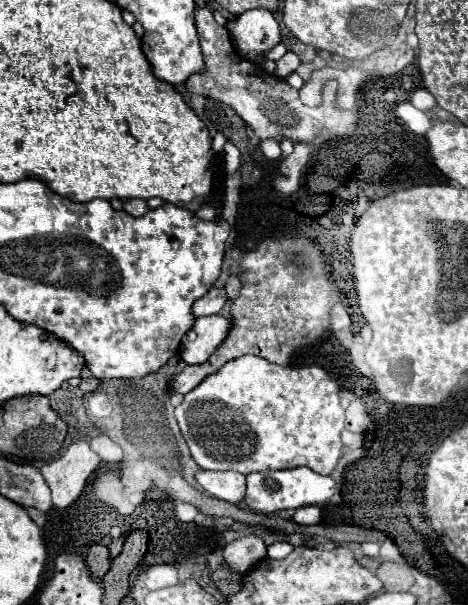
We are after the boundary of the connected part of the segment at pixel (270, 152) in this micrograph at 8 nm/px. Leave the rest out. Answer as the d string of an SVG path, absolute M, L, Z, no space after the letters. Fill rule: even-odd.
M272 139L262 141L262 143L260 143L260 151L262 151L262 155L264 155L268 161L280 157L280 145L276 145L276 141L272 141Z

